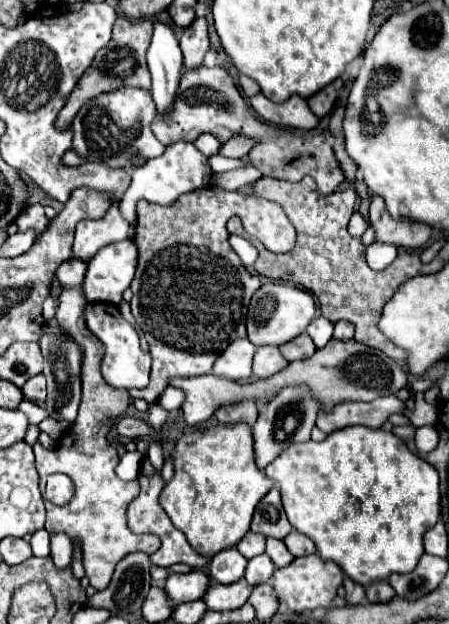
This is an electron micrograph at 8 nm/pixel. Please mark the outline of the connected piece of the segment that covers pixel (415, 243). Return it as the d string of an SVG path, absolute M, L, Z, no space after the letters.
M374 197L370 203L370 225L376 229L376 239L384 243L394 243L404 249L420 249L432 235L428 223L394 219L384 205L382 197Z

